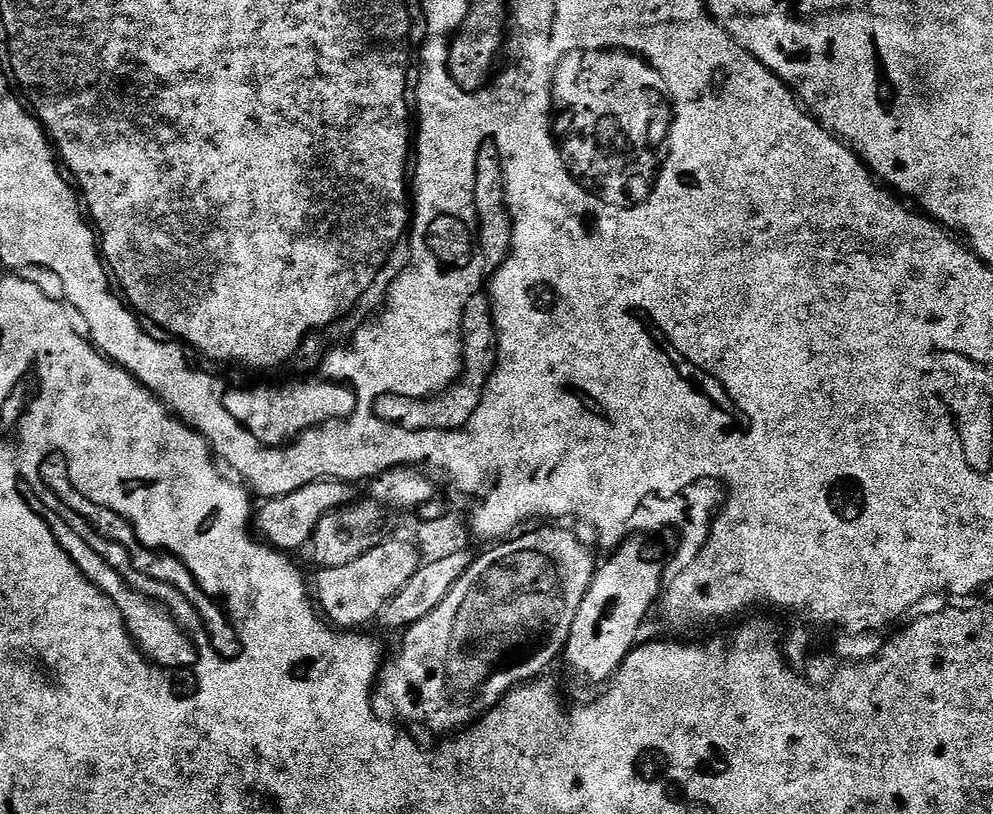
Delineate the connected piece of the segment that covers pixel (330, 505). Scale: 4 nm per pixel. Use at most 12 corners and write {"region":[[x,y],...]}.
{"region":[[315,480],[259,505],[259,535],[289,554],[324,516],[348,506],[355,483]]}

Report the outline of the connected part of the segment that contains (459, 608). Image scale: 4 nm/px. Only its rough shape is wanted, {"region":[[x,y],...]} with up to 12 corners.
{"region":[[568,528],[477,555],[379,695],[452,734],[563,657],[598,560]]}

